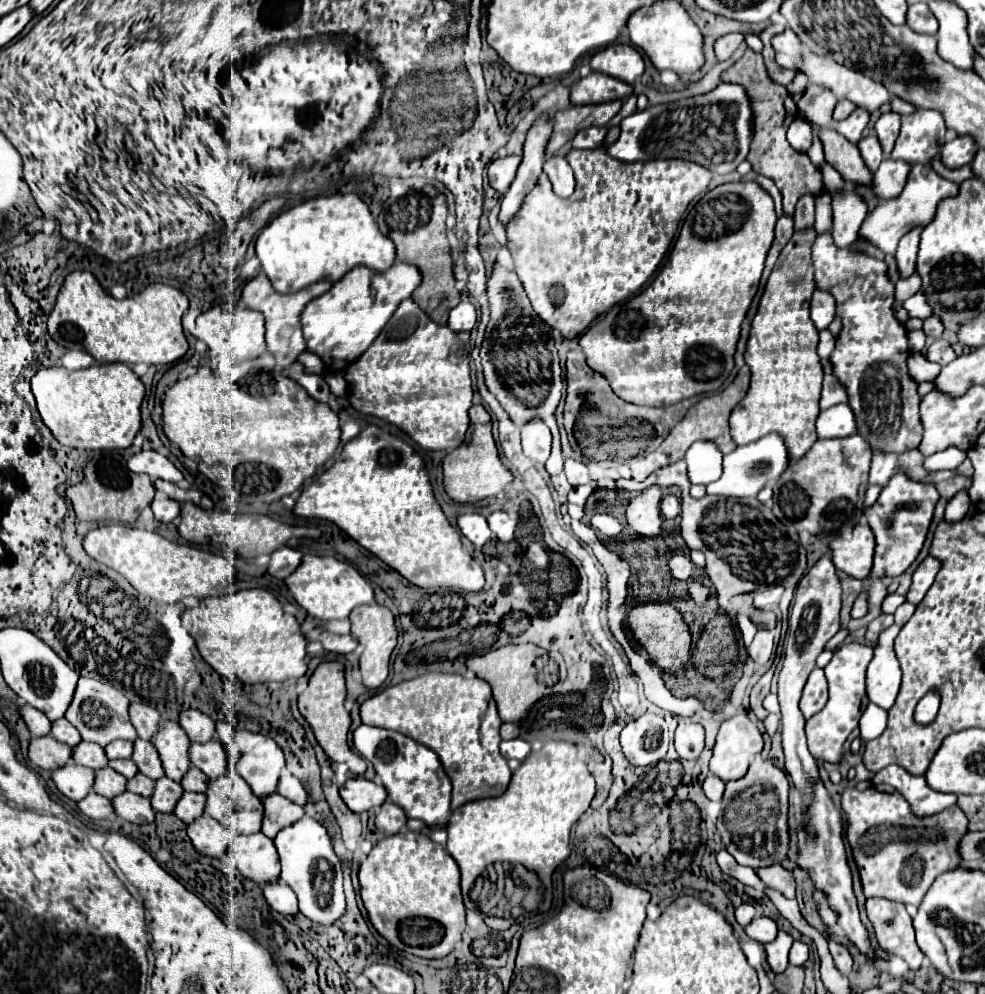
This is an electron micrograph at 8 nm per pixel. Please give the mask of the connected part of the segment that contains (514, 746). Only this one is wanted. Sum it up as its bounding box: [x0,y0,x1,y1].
[501,738,531,762]

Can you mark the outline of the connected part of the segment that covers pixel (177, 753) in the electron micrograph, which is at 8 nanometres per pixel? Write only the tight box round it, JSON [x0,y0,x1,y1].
[151,720,191,782]

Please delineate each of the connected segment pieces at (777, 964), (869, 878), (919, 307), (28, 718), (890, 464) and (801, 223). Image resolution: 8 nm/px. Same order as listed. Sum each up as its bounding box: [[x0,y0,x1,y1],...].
[[765,932,795,974],[841,786,967,916],[903,292,931,318],[19,704,51,736],[869,450,897,484],[793,194,815,230]]

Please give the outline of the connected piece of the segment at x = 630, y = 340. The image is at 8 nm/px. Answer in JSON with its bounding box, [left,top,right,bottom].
[579,182,777,406]

